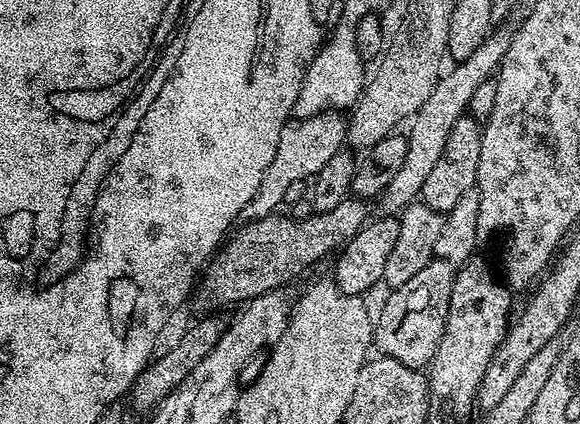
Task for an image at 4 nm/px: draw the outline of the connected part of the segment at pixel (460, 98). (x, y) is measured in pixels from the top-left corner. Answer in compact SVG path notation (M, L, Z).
M492 28L490 35L469 55L469 59L452 64L440 76L437 87L421 103L421 107L416 111L415 116L410 118L409 126L411 130L406 130L405 136L409 143L409 152L405 155L405 163L397 171L396 177L389 182L389 187L378 198L382 212L387 215L399 215L408 205L416 204L417 198L422 194L425 187L425 179L433 172L433 166L437 159L441 159L441 150L445 148L445 143L449 139L449 131L453 131L453 123L461 119L467 113L467 104L472 97L473 91L477 91L480 83L485 83L485 79L495 77L499 64L503 61L505 51L509 51L512 30Z

